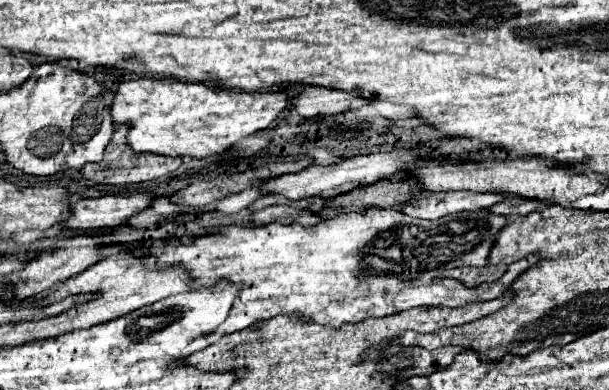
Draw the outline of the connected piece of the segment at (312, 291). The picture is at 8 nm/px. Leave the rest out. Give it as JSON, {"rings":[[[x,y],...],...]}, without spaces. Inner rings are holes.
{"rings":[[[368,208],[362,214],[352,212],[352,214],[340,214],[332,220],[320,220],[316,226],[308,226],[308,228],[304,228],[300,224],[284,226],[284,224],[278,224],[278,222],[272,222],[272,224],[266,224],[266,226],[246,226],[246,228],[230,226],[230,228],[222,228],[218,234],[208,234],[208,236],[194,238],[190,244],[176,244],[174,246],[174,244],[154,242],[152,246],[142,248],[140,252],[144,256],[154,256],[156,258],[156,268],[166,270],[166,268],[176,268],[178,266],[184,272],[188,272],[188,276],[194,280],[192,290],[212,288],[220,280],[228,280],[228,284],[242,284],[238,296],[234,298],[234,304],[230,308],[228,318],[212,334],[200,335],[192,341],[179,354],[180,358],[185,358],[210,346],[222,338],[224,334],[244,330],[244,328],[248,328],[256,322],[270,320],[270,318],[280,316],[280,314],[298,314],[304,322],[316,322],[316,324],[322,324],[322,326],[340,328],[342,324],[354,324],[354,322],[362,322],[366,318],[388,316],[388,314],[396,314],[396,312],[402,312],[402,310],[408,310],[408,308],[418,308],[418,306],[460,308],[460,306],[466,306],[468,302],[482,302],[482,300],[498,298],[510,288],[510,284],[514,282],[514,278],[518,274],[510,272],[510,274],[502,276],[498,282],[482,284],[480,288],[474,288],[474,290],[464,288],[454,278],[434,280],[432,284],[428,284],[428,278],[434,270],[486,264],[488,252],[492,248],[492,240],[496,238],[496,232],[500,232],[500,228],[504,224],[506,224],[506,216],[496,216],[496,214],[490,214],[488,210],[448,214],[440,220],[430,222],[430,220],[418,220],[418,218],[406,216],[406,214],[402,214],[394,208]],[[392,224],[396,224],[398,228],[408,226],[408,246],[402,252],[408,254],[404,258],[406,258],[406,272],[410,272],[410,280],[400,280],[400,276],[364,276],[364,272],[368,272],[368,270],[362,266],[360,248],[364,248],[364,244],[370,244],[372,240],[376,240],[376,236],[380,232],[388,232],[388,228],[392,228]]]}

